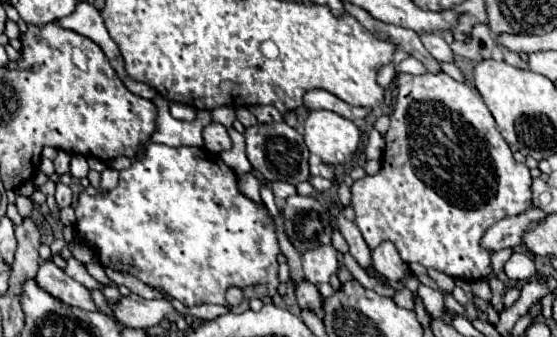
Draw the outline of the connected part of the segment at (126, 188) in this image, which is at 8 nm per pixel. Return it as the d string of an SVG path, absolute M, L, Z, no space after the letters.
M149 144L141 160L119 172L117 188L101 196L79 194L77 200L77 222L75 230L79 240L99 258L99 262L117 272L127 272L139 278L143 284L157 288L161 294L179 300L185 306L199 304L223 304L229 286L243 288L243 304L231 308L241 314L249 308L251 298L275 296L277 278L277 256L281 254L275 234L273 216L263 202L253 202L241 194L237 176L223 160L197 146L169 148L163 144Z

